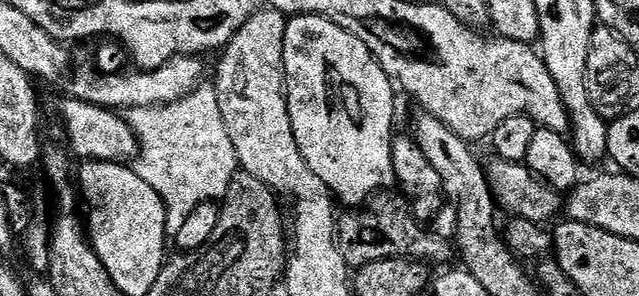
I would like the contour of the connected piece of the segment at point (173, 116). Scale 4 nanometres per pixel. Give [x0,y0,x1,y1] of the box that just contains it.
[127,84,239,230]

